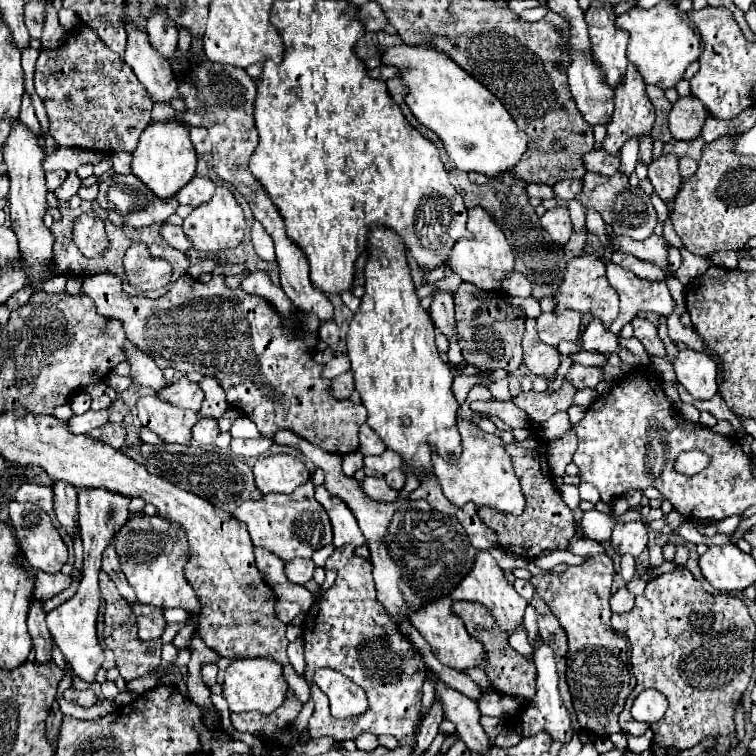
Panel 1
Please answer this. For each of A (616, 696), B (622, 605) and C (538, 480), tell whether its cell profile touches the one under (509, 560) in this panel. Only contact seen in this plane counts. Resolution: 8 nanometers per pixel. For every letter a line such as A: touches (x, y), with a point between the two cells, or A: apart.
A: touches (539, 573)
B: apart
C: touches (515, 554)

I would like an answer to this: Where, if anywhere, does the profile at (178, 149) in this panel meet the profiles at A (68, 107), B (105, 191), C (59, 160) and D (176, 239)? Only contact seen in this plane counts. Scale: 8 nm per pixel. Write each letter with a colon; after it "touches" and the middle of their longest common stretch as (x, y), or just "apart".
A: touches (139, 137)
B: touches (150, 189)
C: apart
D: apart

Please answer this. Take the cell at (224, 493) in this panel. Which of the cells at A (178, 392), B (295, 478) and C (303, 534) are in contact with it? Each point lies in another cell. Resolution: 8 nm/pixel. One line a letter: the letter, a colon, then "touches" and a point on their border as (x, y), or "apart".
A: apart
B: touches (255, 482)
C: touches (245, 501)

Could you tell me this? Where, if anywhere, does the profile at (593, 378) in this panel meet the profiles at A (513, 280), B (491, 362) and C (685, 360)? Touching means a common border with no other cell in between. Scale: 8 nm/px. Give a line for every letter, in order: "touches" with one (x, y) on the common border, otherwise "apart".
A: apart
B: apart
C: apart

